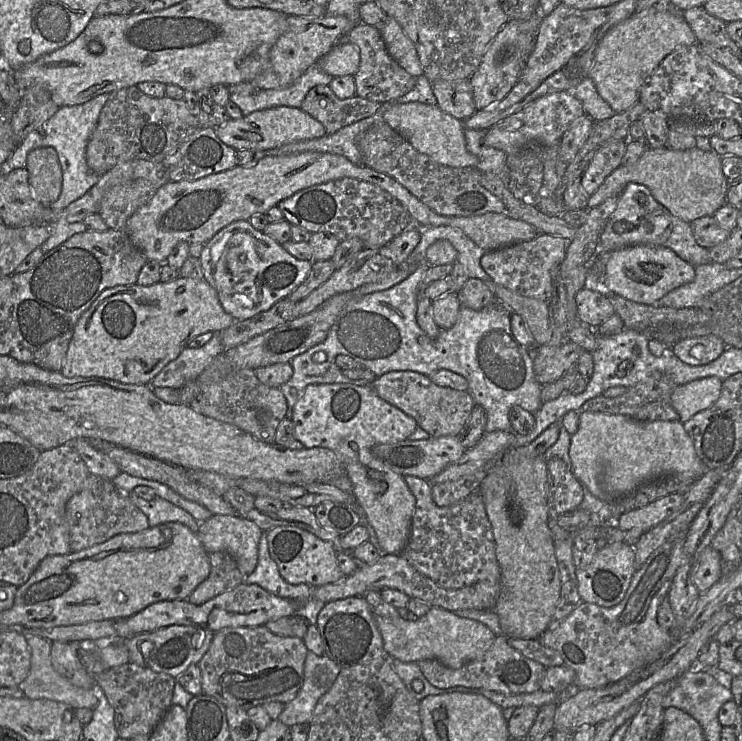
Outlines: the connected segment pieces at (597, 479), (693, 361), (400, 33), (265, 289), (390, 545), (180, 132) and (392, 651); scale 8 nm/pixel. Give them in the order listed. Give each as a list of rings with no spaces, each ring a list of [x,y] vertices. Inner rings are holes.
[[[590,411],[580,412],[578,429],[571,435],[569,458],[575,477],[591,494],[606,501],[617,500],[644,483],[664,477],[675,477],[682,483],[692,484],[708,469],[696,454],[693,440],[680,420],[644,422],[625,415]]]
[[[707,335],[680,340],[670,350],[686,364],[700,366],[717,359],[726,348],[719,337]]]
[[[387,16],[379,30],[389,55],[409,74],[421,76],[423,69],[417,50],[401,25]]]
[[[248,220],[235,221],[217,232],[204,244],[199,260],[203,279],[217,291],[224,311],[235,321],[250,319],[287,298],[307,278],[313,263],[290,255],[274,239],[253,228]]]
[[[312,384],[293,407],[293,434],[304,448],[332,450],[343,462],[353,485],[353,495],[365,511],[383,554],[399,554],[405,548],[416,500],[404,476],[390,470],[371,451],[378,444],[407,440],[416,430],[416,421],[400,409],[381,399],[370,386],[352,384]]]
[[[136,85],[119,89],[110,93],[99,114],[86,147],[86,162],[89,169],[99,176],[130,160],[162,163],[199,129],[198,119],[184,100],[150,97]]]
[[[431,607],[425,615],[415,620],[375,616],[375,621],[390,659],[405,663],[434,659],[448,668],[459,669],[466,663],[480,658],[496,638],[486,625],[476,620],[458,617],[453,612],[439,607]]]

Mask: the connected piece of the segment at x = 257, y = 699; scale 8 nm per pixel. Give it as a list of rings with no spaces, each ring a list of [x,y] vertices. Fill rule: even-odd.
[[[265,626],[225,628],[215,633],[209,649],[197,664],[201,671],[202,694],[244,711],[269,702],[287,704],[296,698],[302,687],[307,652],[302,639],[276,635]]]

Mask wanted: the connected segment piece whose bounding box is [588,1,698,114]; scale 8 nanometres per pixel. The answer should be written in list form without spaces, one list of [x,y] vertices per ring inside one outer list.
[[[668,2],[634,13],[612,27],[597,45],[590,77],[599,95],[616,114],[630,109],[638,100],[642,87],[663,59],[680,47],[697,44],[698,40],[682,12],[668,7]]]

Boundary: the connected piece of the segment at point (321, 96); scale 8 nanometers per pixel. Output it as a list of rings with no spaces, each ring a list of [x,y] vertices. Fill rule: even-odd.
[[[317,85],[309,90],[300,109],[323,124],[330,135],[372,116],[381,105],[359,96],[339,99],[329,85]]]

